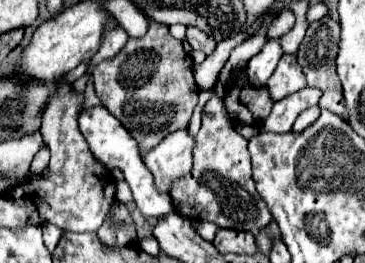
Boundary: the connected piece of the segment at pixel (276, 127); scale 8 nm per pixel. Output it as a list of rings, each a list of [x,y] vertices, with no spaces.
[[[305,87],[281,101],[277,101],[273,105],[273,111],[271,115],[263,121],[261,125],[261,131],[265,133],[289,133],[297,115],[311,107],[311,105],[317,105],[321,99],[321,91],[317,89],[311,89],[311,87]]]

